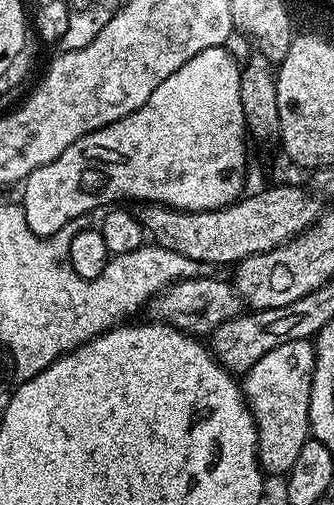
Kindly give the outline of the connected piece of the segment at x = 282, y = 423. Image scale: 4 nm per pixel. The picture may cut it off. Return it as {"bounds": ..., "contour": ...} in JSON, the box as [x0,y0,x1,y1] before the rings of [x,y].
{"bounds":[240,339,317,476],"contour":[[[312,339],[275,346],[240,381],[245,403],[257,424],[257,460],[270,476],[285,476],[295,466],[303,442],[310,439],[309,407],[317,349]]]}

